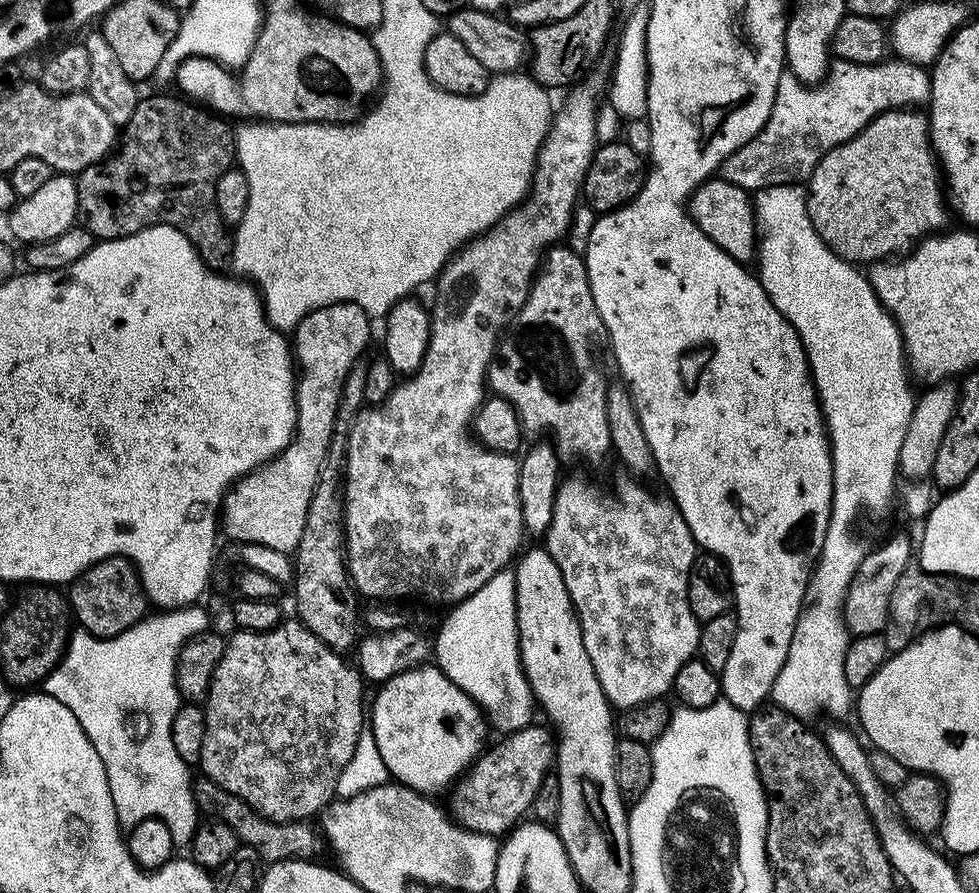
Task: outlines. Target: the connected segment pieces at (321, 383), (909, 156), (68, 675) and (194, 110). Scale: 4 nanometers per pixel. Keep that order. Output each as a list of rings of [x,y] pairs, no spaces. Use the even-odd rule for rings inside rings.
[[[328,304],[325,308],[314,310],[310,314],[306,314],[306,318],[302,318],[302,322],[298,322],[298,326],[291,333],[290,347],[294,353],[294,364],[298,369],[296,378],[296,432],[292,436],[292,440],[278,455],[269,460],[267,464],[260,465],[254,472],[249,472],[247,476],[240,477],[231,488],[224,494],[224,502],[222,505],[222,532],[229,536],[230,539],[236,540],[240,544],[257,544],[258,546],[270,546],[270,550],[278,550],[289,554],[295,553],[296,547],[302,542],[302,534],[306,530],[306,514],[310,510],[310,498],[314,494],[317,482],[320,481],[320,471],[324,468],[324,461],[328,459],[328,447],[332,444],[332,434],[336,431],[336,415],[340,413],[340,395],[342,394],[342,386],[344,380],[348,377],[348,372],[361,359],[360,356],[364,352],[364,347],[368,344],[368,324],[370,317],[366,315],[361,308],[353,304]]]
[[[920,110],[881,112],[860,133],[825,154],[806,184],[810,189],[808,213],[814,230],[818,230],[822,242],[826,242],[830,250],[857,266],[903,257],[925,236],[939,233],[945,227],[948,212],[950,216],[942,187],[942,169],[928,138],[928,117]]]
[[[189,606],[187,608],[177,608],[175,610],[165,611],[163,614],[149,615],[147,618],[139,620],[134,626],[130,626],[130,630],[126,630],[117,636],[91,636],[85,628],[77,627],[75,631],[68,637],[68,647],[64,650],[64,656],[60,659],[56,669],[42,681],[43,691],[48,695],[58,698],[58,702],[62,702],[66,706],[66,710],[70,710],[70,714],[74,714],[74,718],[78,718],[78,726],[82,726],[82,730],[86,734],[86,738],[90,738],[90,742],[94,746],[94,750],[98,750],[98,758],[102,758],[102,766],[106,770],[106,778],[110,786],[110,798],[114,802],[114,810],[116,817],[120,823],[121,829],[131,830],[140,825],[143,820],[161,820],[166,822],[166,826],[172,835],[173,845],[184,846],[191,845],[196,827],[202,822],[201,813],[196,806],[196,799],[192,793],[193,773],[190,774],[190,765],[182,758],[178,758],[178,750],[174,750],[174,738],[172,731],[174,730],[174,714],[178,714],[182,697],[178,686],[176,685],[176,659],[182,650],[182,646],[190,638],[194,638],[200,632],[209,631],[208,612],[201,606]]]
[[[144,96],[140,105],[134,110],[134,114],[130,118],[128,124],[123,125],[122,139],[119,141],[118,147],[105,159],[98,164],[91,164],[86,170],[82,170],[76,177],[76,189],[78,190],[78,206],[80,207],[78,216],[82,221],[83,227],[92,231],[93,237],[97,241],[117,240],[123,236],[129,236],[135,232],[146,230],[155,224],[168,224],[171,228],[178,229],[182,234],[186,234],[186,238],[190,243],[196,246],[196,252],[202,258],[202,262],[207,268],[213,270],[224,270],[229,267],[232,258],[232,241],[233,233],[230,231],[229,225],[224,223],[224,219],[218,214],[218,206],[214,202],[214,190],[218,178],[227,168],[233,167],[234,157],[236,154],[236,137],[234,128],[223,115],[213,114],[211,111],[205,110],[203,107],[197,106],[195,103],[189,102],[187,99],[179,98],[175,100],[172,96]]]

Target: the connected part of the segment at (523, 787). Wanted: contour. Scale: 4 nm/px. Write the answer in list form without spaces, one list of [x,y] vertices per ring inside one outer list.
[[[531,724],[509,733],[500,738],[498,745],[491,745],[481,753],[451,791],[449,809],[457,823],[472,832],[502,836],[524,818],[555,761],[555,739],[542,726]]]

